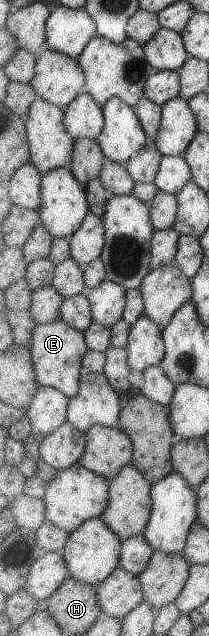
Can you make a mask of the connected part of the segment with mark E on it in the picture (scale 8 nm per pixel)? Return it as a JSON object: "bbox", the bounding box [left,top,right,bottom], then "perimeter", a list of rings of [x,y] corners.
{"bbox":[31,318,90,398],"perimeter":[[[62,318],[52,324],[38,325],[34,329],[31,351],[41,385],[62,389],[70,398],[80,394],[83,358],[90,351],[84,331],[78,330]]]}

